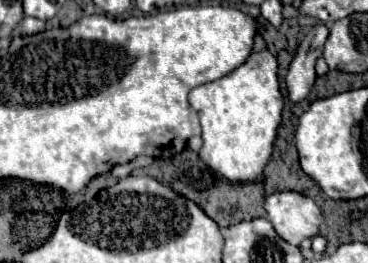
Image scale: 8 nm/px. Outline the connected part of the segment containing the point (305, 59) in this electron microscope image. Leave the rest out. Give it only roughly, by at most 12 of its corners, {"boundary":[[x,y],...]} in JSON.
{"boundary":[[317,23],[287,71],[291,101],[303,101],[317,77],[329,27]]}

